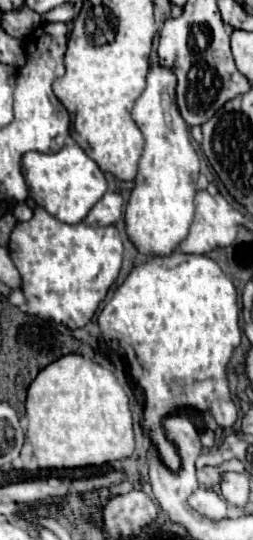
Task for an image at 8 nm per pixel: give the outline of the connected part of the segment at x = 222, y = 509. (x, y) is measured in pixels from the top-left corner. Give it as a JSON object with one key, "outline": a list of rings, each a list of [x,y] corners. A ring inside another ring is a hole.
{"outline":[[[198,489],[190,495],[188,503],[204,517],[210,517],[210,519],[224,519],[228,517],[226,511],[228,511],[228,505],[224,501],[224,497],[220,497],[216,491],[212,489]]]}

